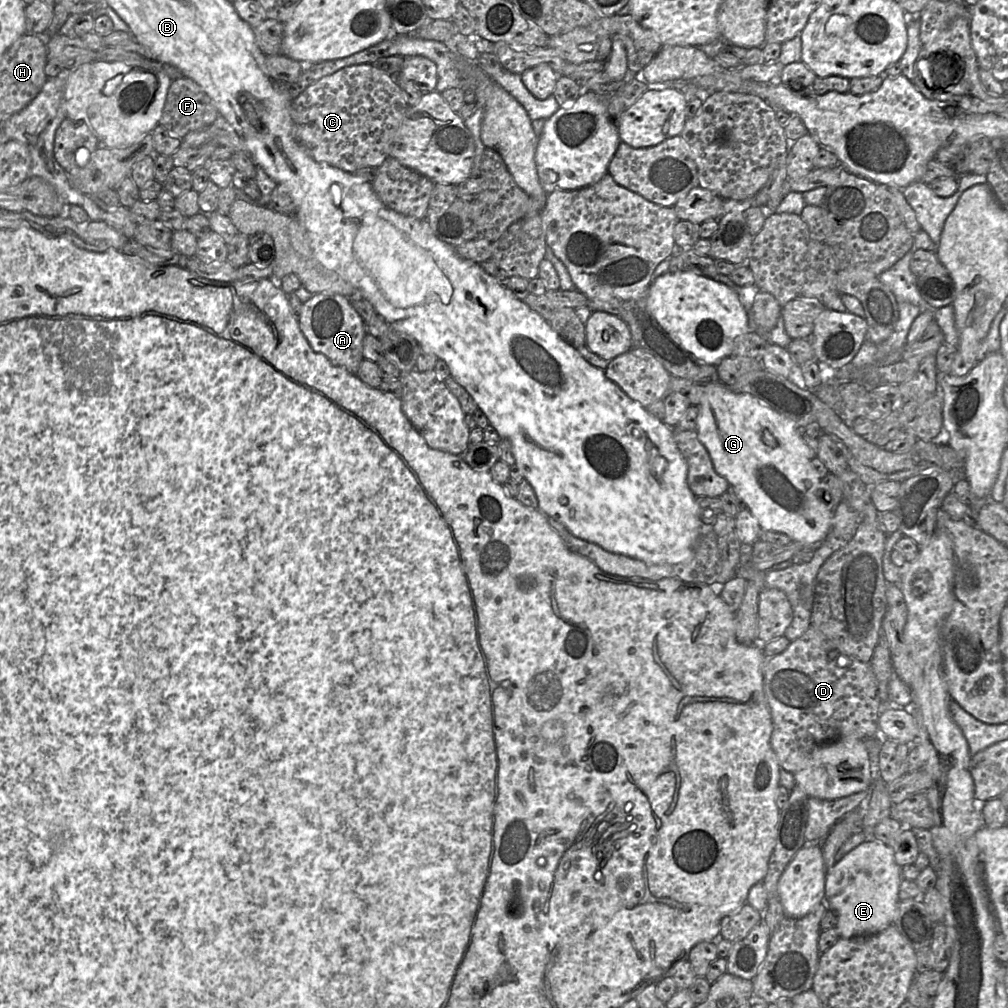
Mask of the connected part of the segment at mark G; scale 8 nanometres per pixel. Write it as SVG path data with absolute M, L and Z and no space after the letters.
M722 382L705 385L698 407L696 432L706 448L715 471L724 477L756 517L761 530L788 535L793 542L822 543L832 528L834 511L828 507L829 492L819 491L821 479L811 464L810 451L801 428L764 401L748 393L737 393Z

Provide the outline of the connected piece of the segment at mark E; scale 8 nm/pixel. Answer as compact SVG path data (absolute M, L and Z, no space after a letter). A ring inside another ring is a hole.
M873 837L849 851L826 872L825 903L837 916L836 928L841 938L853 938L879 933L894 924L899 903L900 866L894 859L893 849Z

